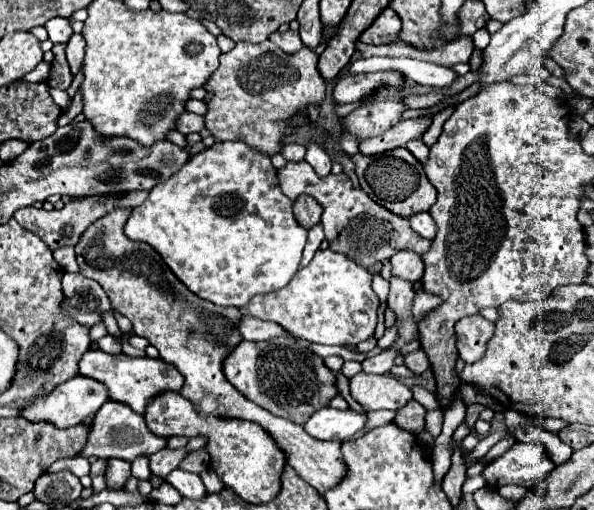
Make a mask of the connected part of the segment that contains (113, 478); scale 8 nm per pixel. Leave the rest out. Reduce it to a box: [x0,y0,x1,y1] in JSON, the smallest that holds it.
[104,459,130,489]

